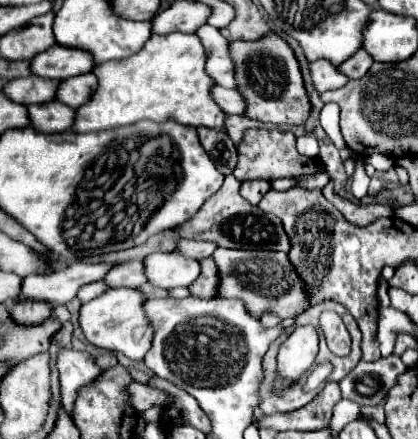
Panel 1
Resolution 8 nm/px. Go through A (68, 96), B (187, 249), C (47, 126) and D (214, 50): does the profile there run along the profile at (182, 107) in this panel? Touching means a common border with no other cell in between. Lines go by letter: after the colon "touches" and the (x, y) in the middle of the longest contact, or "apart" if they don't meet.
A: touches (93, 92)
B: apart
C: touches (73, 119)
D: touches (205, 58)

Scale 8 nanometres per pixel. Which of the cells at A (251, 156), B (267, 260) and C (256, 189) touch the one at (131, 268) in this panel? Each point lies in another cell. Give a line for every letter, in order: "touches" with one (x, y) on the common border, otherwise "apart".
A: apart
B: apart
C: apart

